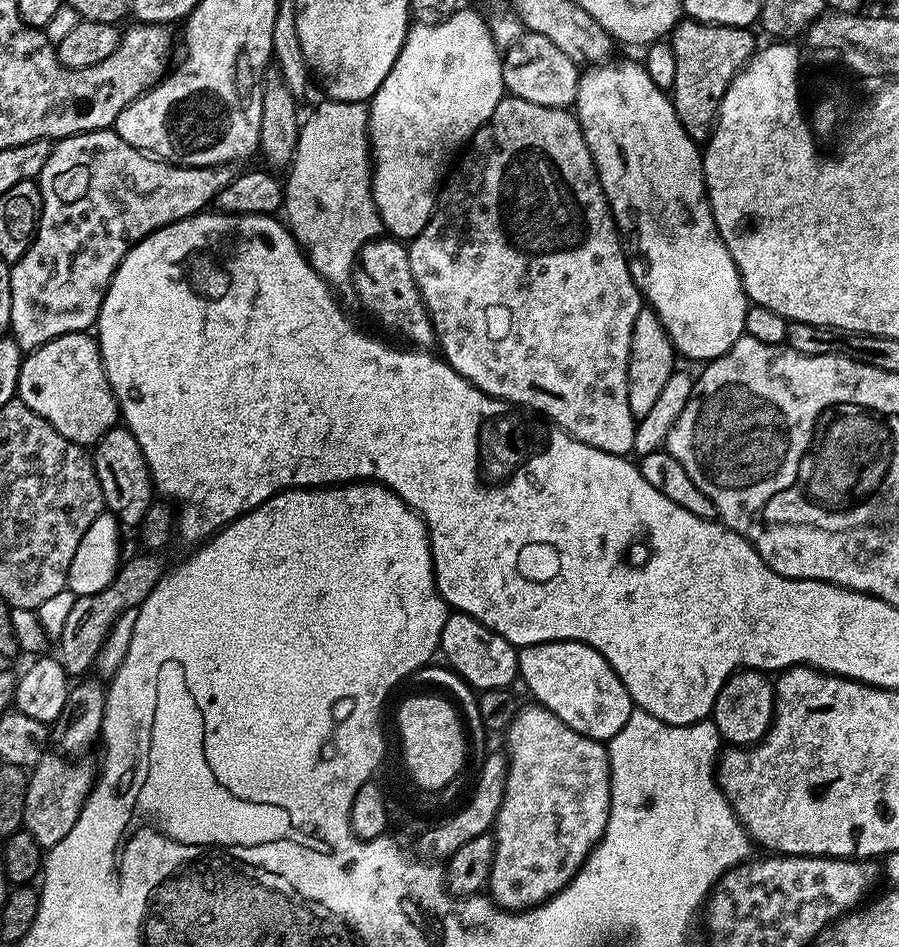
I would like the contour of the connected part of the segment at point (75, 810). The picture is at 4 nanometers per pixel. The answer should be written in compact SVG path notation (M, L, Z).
M46 754L31 769L28 776L28 789L24 803L23 827L40 843L41 849L47 850L62 842L66 834L78 822L78 814L88 801L88 794L94 783L94 768L84 762L73 762L63 755Z

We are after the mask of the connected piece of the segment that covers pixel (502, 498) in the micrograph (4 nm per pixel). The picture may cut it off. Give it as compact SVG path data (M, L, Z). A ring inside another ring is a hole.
M205 210L205 211L202 211L202 212L198 212L198 213L196 213L196 215L195 215L195 216L188 216L188 217L186 217L186 218L185 218L185 220L179 220L179 221L178 221L178 222L174 222L174 223L173 223L173 224L171 224L171 225L170 225L170 226L162 226L162 227L161 227L161 228L160 228L160 229L158 229L158 231L156 231L156 232L152 232L152 233L150 233L150 235L148 235L148 236L147 236L147 237L146 237L146 238L142 238L142 239L141 239L141 240L138 240L138 241L135 241L135 243L133 243L133 244L132 244L132 245L131 245L131 247L129 247L129 250L128 250L128 253L127 253L127 254L126 254L126 255L124 255L124 257L123 257L123 258L122 258L122 262L121 262L121 263L120 263L120 265L119 265L119 266L118 266L118 270L117 270L117 271L116 271L116 273L115 273L115 274L114 274L114 278L113 278L113 279L112 279L112 281L111 281L111 282L110 282L110 286L109 286L109 287L108 287L108 289L107 289L107 290L106 290L106 294L105 294L105 295L104 295L104 301L103 301L103 302L102 302L102 306L101 306L101 307L100 307L100 316L99 316L99 318L97 318L97 320L96 320L96 322L95 322L95 325L94 325L94 335L95 335L95 337L96 337L96 339L97 339L97 341L98 341L98 343L99 343L99 345L100 345L100 357L101 357L101 358L102 358L102 362L103 362L103 363L104 363L104 369L105 369L105 370L106 370L106 374L107 374L107 375L108 375L108 380L109 380L109 381L110 381L110 383L112 383L112 390L113 390L113 392L115 392L115 394L116 394L116 402L117 402L117 404L119 404L119 406L120 406L120 414L121 414L121 417L122 417L122 424L123 424L123 427L126 427L126 428L128 428L128 429L130 429L130 430L131 430L131 432L132 432L132 433L133 433L133 434L134 434L134 438L135 438L135 439L136 439L136 441L137 441L137 442L138 442L138 446L142 446L142 454L143 454L143 455L144 455L144 457L145 457L145 458L146 458L146 466L147 466L147 467L148 467L148 469L149 469L149 470L150 470L150 474L151 474L151 475L152 475L152 487L153 487L153 489L155 489L155 491L156 491L156 492L157 492L157 493L159 493L159 495L160 495L160 492L161 492L161 494L162 494L162 495L164 495L164 496L161 496L161 497L164 497L164 498L167 498L167 499L168 499L168 500L169 500L169 501L172 501L172 502L177 502L177 501L176 501L176 500L181 500L181 502L182 502L182 503L184 503L184 504L188 504L188 505L186 505L186 506L185 506L185 508L184 508L184 513L182 513L182 514L181 514L181 513L179 513L179 516L178 516L178 536L179 536L179 538L180 538L180 536L181 536L181 538L182 538L182 539L184 539L184 540L185 540L185 542L186 542L186 543L188 543L188 544L192 544L192 545L191 545L191 546L196 546L196 545L199 545L199 544L200 544L200 543L201 543L201 542L204 542L204 541L207 541L207 540L208 540L208 539L209 539L209 538L211 538L211 537L213 537L213 536L215 536L215 535L216 535L216 533L217 533L217 532L219 532L219 531L220 531L220 529L222 529L222 528L224 528L224 527L225 527L225 526L227 526L227 524L233 524L233 523L234 523L234 522L235 522L235 521L236 521L236 519L237 519L237 518L239 518L239 517L240 517L240 516L243 516L243 515L244 515L244 513L245 513L245 512L253 512L253 511L254 511L254 510L255 510L255 508L257 508L257 506L259 506L259 504L265 504L265 503L266 503L266 502L267 502L267 501L268 501L268 500L269 500L269 499L270 499L270 498L271 498L271 497L272 497L272 496L275 496L275 495L276 495L276 493L278 493L278 492L282 492L282 491L284 491L284 489L285 489L285 488L323 488L323 487L325 487L325 486L335 486L335 485L338 485L338 484L350 484L350 483L353 483L353 482L375 482L375 483L378 483L378 484L384 484L384 485L386 485L386 487L387 487L387 488L389 488L389 490L390 490L390 491L392 491L392 492L393 492L393 493L394 493L394 494L398 494L398 498L402 498L402 502L406 502L406 503L407 503L407 504L409 504L409 505L410 505L410 506L411 506L411 507L412 507L412 509L413 509L413 510L415 510L415 511L416 511L416 513L417 513L417 514L418 514L418 515L420 515L420 518L421 518L421 520L423 520L423 522L424 522L424 525L426 525L426 526L427 526L427 528L428 528L428 541L429 541L429 542L430 542L430 546L431 546L431 547L432 547L432 569L433 569L433 570L434 570L434 574L435 574L435 575L436 575L436 589L437 589L437 590L438 590L438 591L439 591L439 592L440 592L440 596L441 596L441 598L443 598L443 599L444 599L444 603L445 603L445 604L447 604L447 605L448 605L448 607L449 607L449 609L452 609L452 610L455 610L455 611L456 611L456 612L464 612L464 613L466 613L466 614L467 614L467 616L473 616L473 617L474 617L474 618L475 618L475 620L477 620L477 621L478 621L478 622L482 622L482 623L483 623L483 624L485 624L485 626L487 626L487 628L489 628L489 629L490 629L490 630L494 630L494 631L495 631L495 632L497 632L497 633L498 633L498 634L499 634L499 635L500 635L500 636L501 636L501 637L502 637L502 638L506 638L506 639L507 639L507 640L508 640L508 641L510 641L510 643L512 643L512 645L514 645L514 646L527 646L527 645L529 645L529 644L545 644L545 643L546 643L546 642L550 642L550 641L551 641L551 640L577 640L577 641L578 641L578 642L582 642L582 643L583 643L583 644L585 644L585 645L586 645L586 646L590 646L590 647L591 647L591 648L593 648L593 649L594 649L594 650L598 650L598 654L602 654L602 655L603 655L603 656L604 656L604 657L605 657L605 658L606 658L606 662L610 662L610 666L611 666L611 667L612 667L612 669L613 669L613 670L615 670L615 672L616 672L616 673L617 673L617 674L618 674L618 678L619 678L619 679L620 679L620 680L621 680L621 681L622 681L622 682L623 682L623 684L624 684L624 685L625 685L625 686L626 686L626 690L627 690L627 691L628 691L628 693L629 693L629 694L630 694L630 698L631 698L631 699L632 699L632 702L633 702L633 705L635 705L635 707L636 707L636 708L637 708L637 709L639 709L639 711L641 711L641 712L649 712L649 713L650 713L650 715L651 715L651 716L653 716L653 717L654 717L654 718L658 718L658 719L659 719L659 720L661 720L661 721L662 721L662 722L666 722L666 723L667 723L667 724L673 724L673 725L674 725L674 726L686 726L686 725L687 725L687 724L697 724L697 722L699 722L699 720L706 720L706 719L709 719L709 717L711 717L711 715L712 715L712 707L713 707L713 706L714 706L714 702L715 702L715 701L716 701L716 699L717 699L717 698L718 698L718 690L722 690L722 686L723 686L723 685L724 685L724 684L725 684L725 682L727 682L727 680L729 680L729 678L730 678L730 677L731 677L731 676L732 676L732 675L733 675L733 674L735 674L735 673L736 673L736 672L738 672L738 671L741 671L741 670L751 670L751 671L753 671L753 672L763 672L763 673L765 673L765 674L779 674L779 673L781 673L781 672L783 672L783 671L784 671L784 669L786 669L786 668L799 668L799 667L801 667L801 666L807 666L807 667L810 667L810 668L814 668L814 669L816 669L816 671L818 671L818 672L827 672L827 673L829 673L829 674L831 674L831 675L833 675L833 676L843 676L843 677L844 677L844 679L846 679L846 680L856 680L856 679L858 679L858 646L842 646L842 588L838 588L838 587L836 587L836 585L835 585L835 584L827 584L827 583L826 583L826 582L822 582L822 581L821 581L821 580L791 580L791 579L790 579L790 578L786 578L786 577L785 577L785 576L779 576L779 575L778 575L778 574L777 574L777 572L776 572L776 571L775 571L775 570L774 570L774 569L773 569L773 568L770 568L770 567L768 567L768 564L767 564L767 562L765 562L765 560L764 560L764 559L762 559L762 557L760 557L760 556L759 556L759 555L758 555L758 554L757 554L757 552L756 552L756 549L755 549L755 548L753 548L753 547L752 547L752 545L751 545L751 544L749 544L749 543L748 543L748 541L747 541L747 540L745 540L745 539L744 539L744 537L742 537L742 536L739 536L739 535L738 535L738 533L736 533L736 532L733 532L733 531L732 531L732 529L731 529L731 528L729 528L729 527L727 527L727 526L725 526L725 525L724 525L724 524L723 524L723 523L720 523L720 522L713 522L713 521L711 521L711 520L703 520L703 519L702 519L702 518L698 518L698 517L697 517L697 516L695 516L695 515L694 515L694 514L690 514L690 513L689 513L689 512L687 512L687 511L686 511L686 510L682 510L682 506L678 506L678 505L677 505L677 504L675 504L675 503L674 503L674 502L670 502L670 498L666 498L666 494L658 494L658 490L654 490L654 486L650 486L650 482L646 482L646 478L642 478L642 474L641 474L641 473L640 473L640 469L639 469L639 467L637 467L637 465L636 465L636 464L635 464L635 463L633 463L633 461L632 461L632 464L631 464L631 462L630 462L630 461L631 461L631 459L628 459L628 458L625 458L625 457L623 457L623 456L615 456L615 455L614 455L614 454L610 454L610 453L609 453L609 452L603 452L603 451L602 451L602 450L598 450L598 449L597 449L597 448L595 448L595 447L594 447L594 446L590 446L590 445L589 445L589 444L584 444L584 443L582 443L582 441L580 441L580 440L575 440L575 439L574 439L574 438L573 438L573 437L572 437L572 436L569 436L569 435L568 435L568 433L567 433L567 432L565 432L565 431L564 431L564 429L563 429L563 428L557 428L557 427L555 427L555 426L549 426L549 425L548 425L548 424L547 424L547 423L545 423L545 421L544 421L544 420L543 420L543 419L540 419L540 418L533 418L533 417L532 417L532 416L531 416L531 415L528 415L528 414L525 414L525 413L524 413L524 412L523 412L523 411L521 411L521 409L520 409L520 408L519 408L519 407L516 407L516 406L513 406L513 405L511 405L511 404L509 404L509 403L508 403L508 401L507 401L507 400L498 400L498 399L496 399L496 397L494 397L494 396L487 396L487 394L485 394L485 392L483 392L483 391L482 391L482 390L478 390L478 389L477 389L477 388L475 388L475 387L474 387L474 386L473 386L473 384L472 384L472 383L470 383L470 381L469 381L469 380L467 380L467 379L466 379L466 378L462 378L462 377L461 377L461 376L459 376L459 374L457 374L457 373L456 373L456 371L454 371L454 369L453 369L453 368L452 368L452 367L450 367L450 366L449 366L449 364L448 364L448 361L447 361L447 360L445 360L445 359L443 359L443 358L441 358L441 357L440 357L440 356L439 356L439 355L436 355L436 354L433 354L433 356L431 356L431 354L430 354L430 353L428 353L428 350L421 350L421 349L420 349L420 348L419 348L419 347L416 347L416 346L400 346L400 347L404 347L404 348L395 348L395 346L394 346L394 345L392 345L392 344L387 344L387 342L386 342L386 341L384 341L384 340L379 340L379 338L378 338L378 337L376 337L376 336L367 336L367 334L366 334L366 333L364 333L364 332L363 332L363 330L362 330L362 329L360 329L360 328L356 328L356 324L355 324L355 322L354 322L354 321L352 321L352 320L351 320L351 318L350 318L350 317L348 317L348 316L351 316L351 315L349 315L349 313L348 313L348 312L347 312L347 311L345 311L345 309L343 309L343 308L341 308L341 306L340 306L340 301L339 301L339 300L337 300L337 298L336 298L336 296L335 296L335 294L334 294L334 293L332 293L332 288L331 288L331 287L330 287L330 286L329 286L329 284L328 284L328 281L326 281L326 280L323 280L323 278L321 278L321 277L320 277L320 276L319 276L319 275L318 275L318 274L317 274L317 273L316 273L316 271L315 271L315 270L314 270L314 266L313 266L313 265L312 265L312 264L311 264L311 262L309 262L309 260L308 260L308 257L307 257L307 256L305 256L305 254L304 254L304 250L303 250L303 248L301 248L301 247L300 247L300 245L299 245L299 244L297 244L297 242L296 242L296 237L295 237L295 236L293 236L293 235L292 235L292 233L291 233L291 231L289 231L289 229L288 229L288 228L287 228L287 227L285 227L285 225L284 225L284 224L283 224L283 223L281 223L281 221L280 221L280 224L281 224L281 225L280 225L280 224L279 224L279 222L278 222L278 221L276 221L276 219L277 219L277 217L276 217L276 216L275 216L275 215L270 215L270 216L234 216L234 215L231 215L231 214L225 214L225 213L223 213L223 212L221 212L221 211L219 211L219 210Z

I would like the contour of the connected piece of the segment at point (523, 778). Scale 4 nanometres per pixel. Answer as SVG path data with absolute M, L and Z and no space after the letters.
M539 704L529 705L517 711L506 733L508 777L494 825L494 866L487 887L490 899L507 912L526 912L543 905L580 873L580 867L604 837L612 805L612 771L607 747L599 740L578 734Z

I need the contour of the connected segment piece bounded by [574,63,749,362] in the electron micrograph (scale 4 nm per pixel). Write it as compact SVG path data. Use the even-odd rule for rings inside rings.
M639 63L615 64L592 66L581 75L574 105L576 121L580 123L613 217L621 229L632 228L636 235L636 248L648 263L644 284L642 280L643 299L652 303L649 304L651 311L656 313L672 340L673 348L683 359L685 356L688 360L699 362L717 360L730 350L730 346L734 346L734 342L738 342L740 336L745 335L744 323L748 316L740 312L740 307L747 305L749 298L744 291L740 269L732 261L732 255L720 239L716 223L712 221L704 186L701 149L700 152L696 149L692 141L695 140L693 133L680 121L669 93L652 81L652 77ZM731 316L736 316L736 320L729 322L728 333L717 338L717 348L708 348L708 336L704 331L722 327Z

